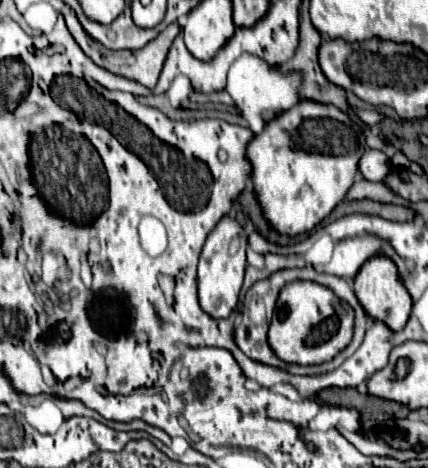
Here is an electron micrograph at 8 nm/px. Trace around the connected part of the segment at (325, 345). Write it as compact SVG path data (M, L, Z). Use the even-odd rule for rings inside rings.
M295 280L279 292L269 328L269 344L273 352L285 362L301 366L323 364L333 360L351 342L353 324L353 308L341 298L337 298L331 288L311 280Z

